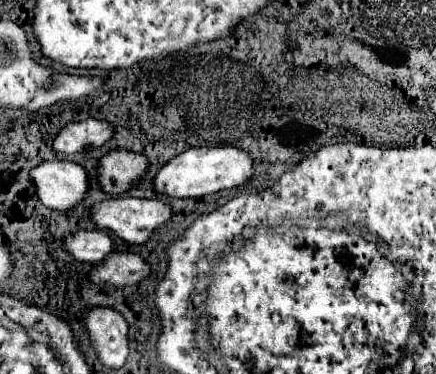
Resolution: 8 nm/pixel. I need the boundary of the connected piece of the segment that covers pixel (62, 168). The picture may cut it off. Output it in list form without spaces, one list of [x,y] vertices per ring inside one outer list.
[[[44,161],[30,171],[40,201],[54,211],[66,213],[78,207],[88,195],[88,173],[72,161]]]

